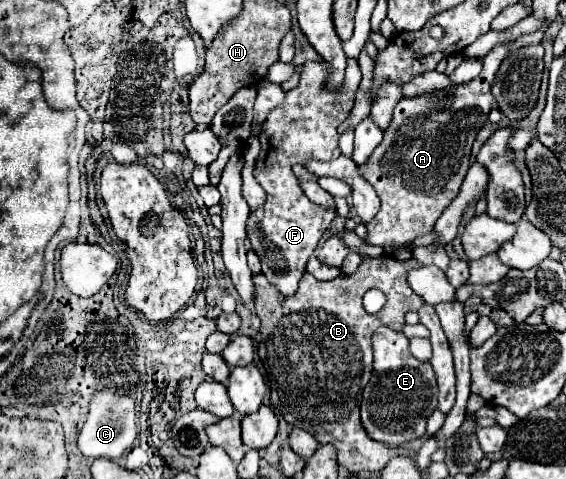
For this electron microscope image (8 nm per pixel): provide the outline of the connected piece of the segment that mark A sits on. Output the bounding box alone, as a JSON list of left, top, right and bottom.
[360,41,514,247]

